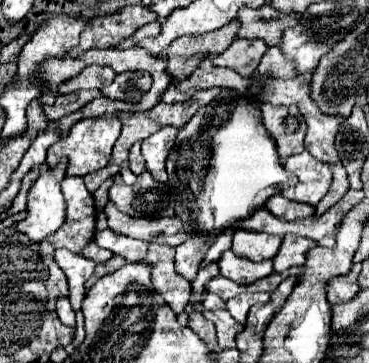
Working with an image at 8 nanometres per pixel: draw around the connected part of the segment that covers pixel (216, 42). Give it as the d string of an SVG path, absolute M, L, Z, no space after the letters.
M233 20L215 32L207 32L201 36L181 36L173 40L173 44L169 44L165 52L171 82L179 84L179 80L187 80L203 58L225 52L225 48L229 48L229 44L233 42L237 30L239 22Z

